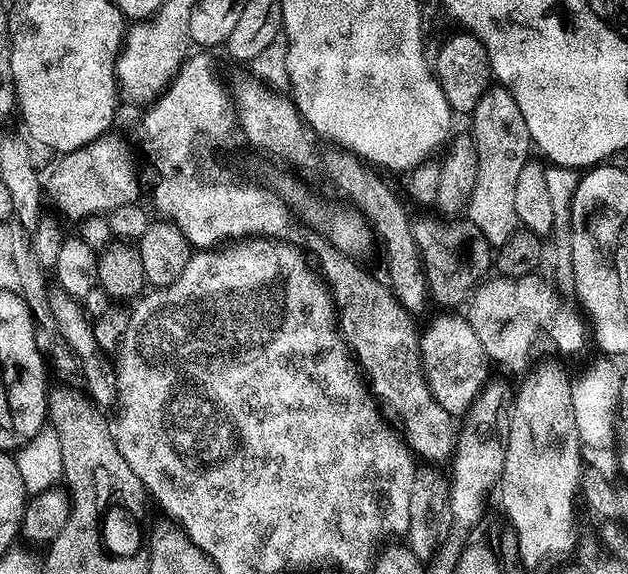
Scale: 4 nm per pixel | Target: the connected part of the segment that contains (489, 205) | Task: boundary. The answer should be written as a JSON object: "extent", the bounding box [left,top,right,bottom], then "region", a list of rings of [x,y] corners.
{"extent":[468,84,532,247],"region":[[[501,84],[491,85],[484,92],[480,104],[476,104],[472,115],[474,128],[472,135],[479,153],[479,172],[476,186],[472,191],[468,205],[468,217],[490,242],[491,247],[503,246],[519,229],[516,216],[516,179],[520,177],[520,168],[531,161],[532,143],[528,124],[524,124],[524,115],[520,113],[520,104],[512,100],[512,96]]]}

